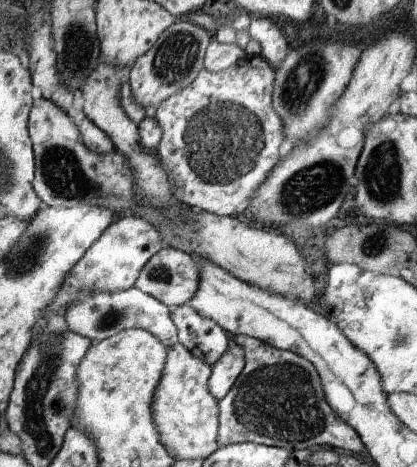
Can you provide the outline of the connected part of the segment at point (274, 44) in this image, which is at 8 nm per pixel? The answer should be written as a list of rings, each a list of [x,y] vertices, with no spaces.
[[[252,16],[247,28],[249,38],[260,43],[261,54],[273,66],[274,70],[291,47],[293,42],[288,42],[280,32],[279,22],[268,17]]]

